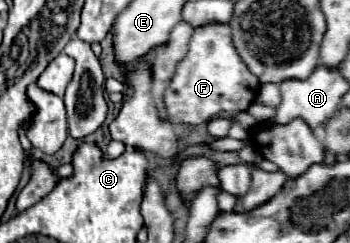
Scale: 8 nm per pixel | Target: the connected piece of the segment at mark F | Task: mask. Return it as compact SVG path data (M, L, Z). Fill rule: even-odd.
M209 21L207 25L195 27L187 55L177 63L175 75L163 95L163 103L171 123L205 125L221 111L227 111L229 115L247 111L249 105L257 99L259 87L259 77L247 69L237 49L233 47L231 25Z

